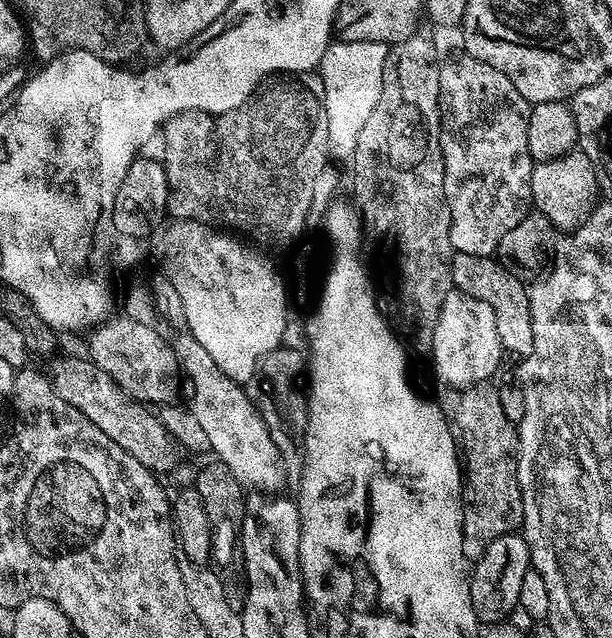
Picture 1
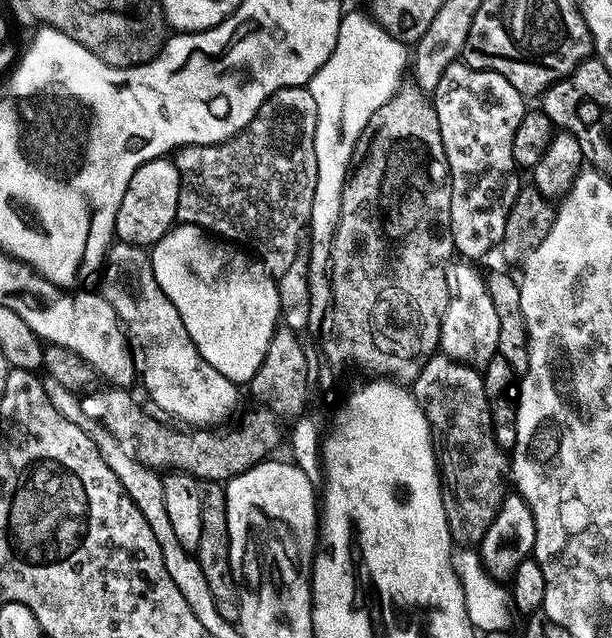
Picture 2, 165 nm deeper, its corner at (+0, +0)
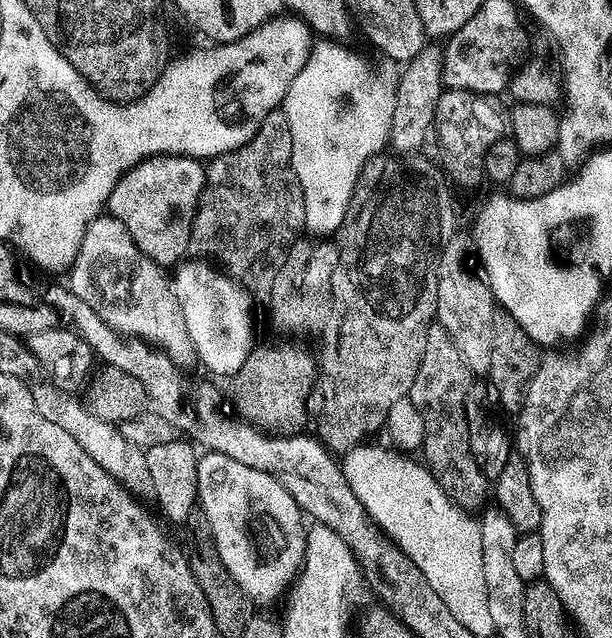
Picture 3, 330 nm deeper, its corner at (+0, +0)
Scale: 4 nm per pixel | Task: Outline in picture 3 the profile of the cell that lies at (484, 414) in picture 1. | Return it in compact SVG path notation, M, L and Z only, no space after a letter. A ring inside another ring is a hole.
M434 322L430 326L428 331L428 336L424 339L426 342L426 354L422 354L422 366L418 366L418 378L414 378L414 386L408 391L407 399L411 400L414 407L418 410L418 414L422 414L422 422L424 423L424 442L422 445L422 451L424 451L423 459L426 461L426 466L432 474L432 479L436 481L436 485L446 493L449 500L453 504L465 510L480 510L485 507L486 501L484 499L489 499L490 496L490 480L489 477L485 476L483 468L480 467L479 462L474 458L474 454L470 450L470 434L468 433L468 423L466 422L466 406L464 401L469 399L470 392L468 392L468 387L471 386L472 380L474 380L474 373L469 370L466 366L466 362L462 362L462 354L458 354L458 350L454 346L454 342L450 338L450 334L447 330L442 327L439 322Z

